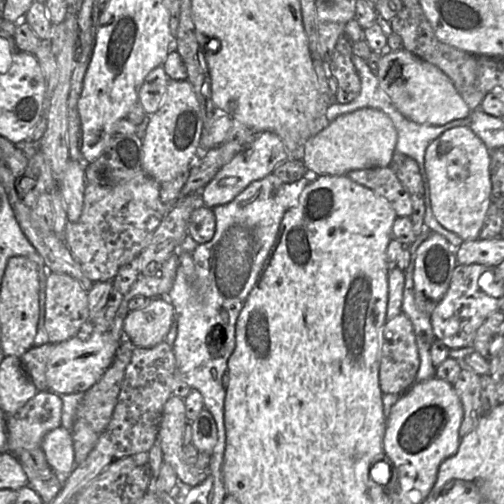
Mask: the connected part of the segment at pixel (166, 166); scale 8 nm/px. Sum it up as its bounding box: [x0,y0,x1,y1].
[141,79,201,185]

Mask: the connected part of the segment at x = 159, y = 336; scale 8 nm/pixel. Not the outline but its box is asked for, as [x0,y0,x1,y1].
[122,297,174,348]

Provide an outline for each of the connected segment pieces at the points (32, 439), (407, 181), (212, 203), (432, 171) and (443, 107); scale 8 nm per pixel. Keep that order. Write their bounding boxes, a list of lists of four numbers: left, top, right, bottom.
[[6,391,62,452],[389,153,425,236],[201,132,287,209],[425,126,491,241],[376,49,471,125]]

